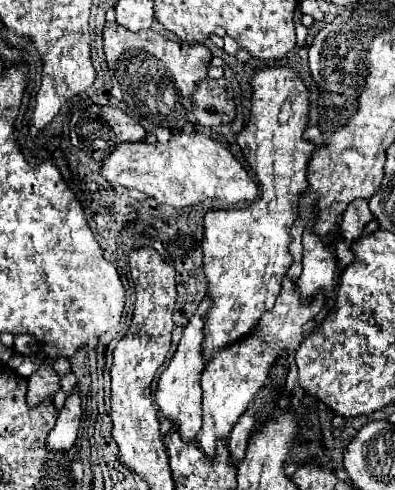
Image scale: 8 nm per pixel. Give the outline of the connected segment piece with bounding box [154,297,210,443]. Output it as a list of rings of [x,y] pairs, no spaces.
[[[206,297],[196,313],[192,315],[190,323],[184,327],[182,331],[182,339],[178,343],[178,349],[170,361],[170,365],[166,367],[166,371],[160,375],[156,393],[154,393],[154,403],[158,407],[158,411],[178,427],[180,435],[184,441],[192,441],[196,443],[196,437],[202,429],[202,389],[200,389],[200,375],[204,369],[204,361],[200,355],[200,345],[202,345],[202,325],[204,325],[204,315],[206,309],[210,307],[210,299]]]

